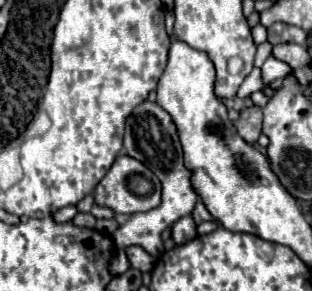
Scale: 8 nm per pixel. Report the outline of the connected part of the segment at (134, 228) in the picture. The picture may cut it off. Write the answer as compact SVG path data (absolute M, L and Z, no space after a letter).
M148 100L142 102L138 108L134 108L134 112L126 120L124 152L128 156L136 158L138 162L142 162L144 166L148 166L148 170L152 170L158 176L158 180L162 182L162 204L160 204L160 208L154 208L150 212L128 216L118 226L118 230L112 234L112 240L118 248L128 248L128 246L138 244L148 254L158 258L160 256L160 252L158 252L160 234L164 232L164 228L172 226L182 216L192 214L194 204L198 200L198 194L192 190L192 184L190 184L190 172L186 170L184 160L182 160L182 148L180 148L176 126L170 118L170 114L166 110L162 110L156 102L148 102Z

